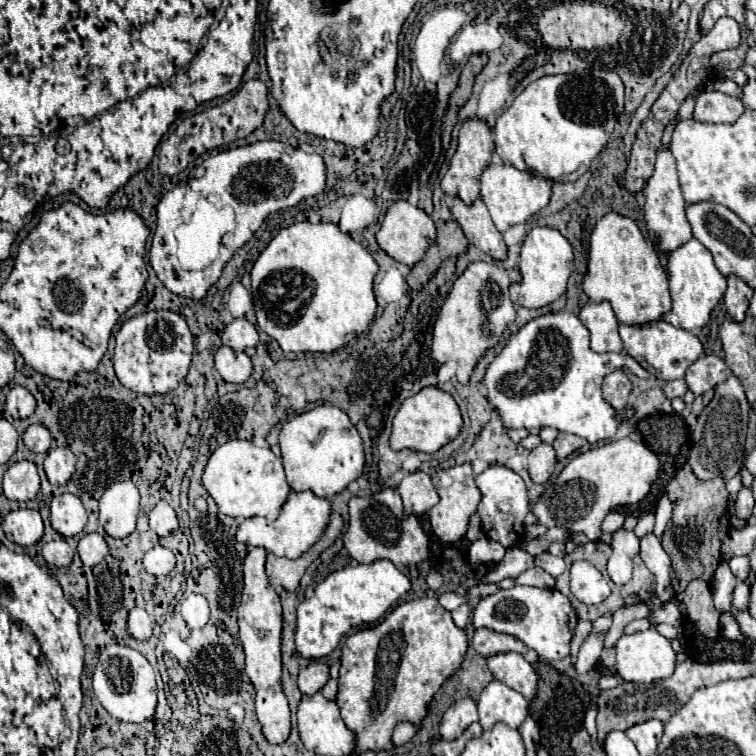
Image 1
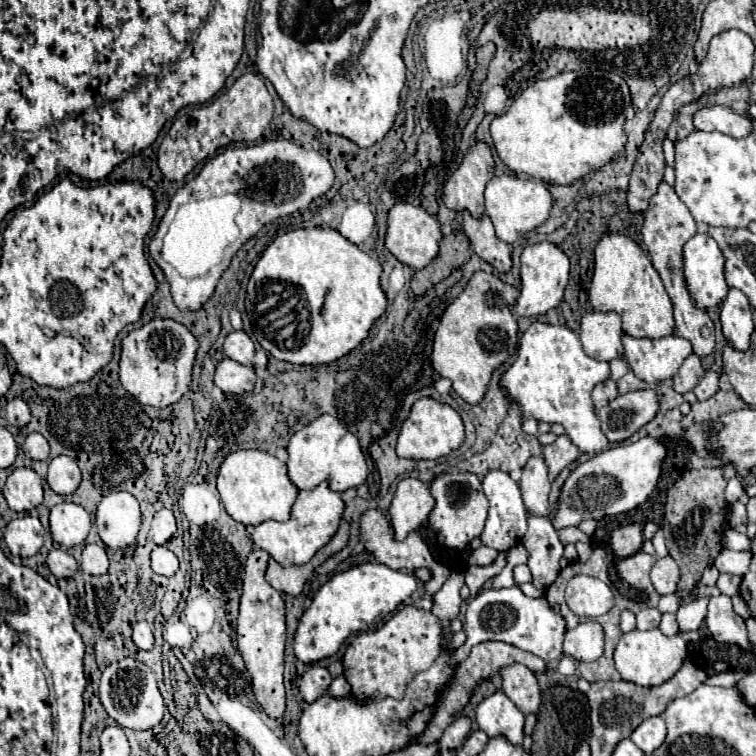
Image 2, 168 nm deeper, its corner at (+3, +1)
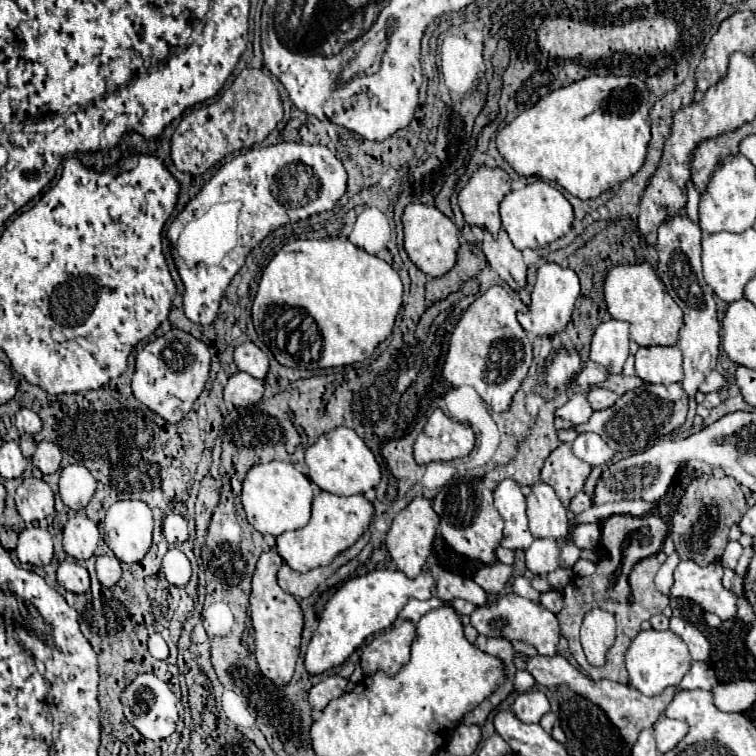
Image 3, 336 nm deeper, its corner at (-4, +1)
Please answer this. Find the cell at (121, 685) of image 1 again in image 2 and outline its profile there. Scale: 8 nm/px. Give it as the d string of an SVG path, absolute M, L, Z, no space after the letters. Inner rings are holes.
M123 657L119 661L113 661L103 669L99 683L99 699L107 715L115 719L121 727L129 727L129 729L151 729L163 719L163 711L165 711L165 703L157 689L153 671L145 663L133 657Z

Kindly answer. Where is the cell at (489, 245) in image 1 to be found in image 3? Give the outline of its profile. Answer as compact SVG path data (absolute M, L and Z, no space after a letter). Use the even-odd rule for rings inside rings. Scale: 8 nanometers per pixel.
M502 229L498 235L484 233L482 251L488 259L488 265L510 285L514 291L522 291L526 287L526 263L522 261L522 251L518 251L506 231Z

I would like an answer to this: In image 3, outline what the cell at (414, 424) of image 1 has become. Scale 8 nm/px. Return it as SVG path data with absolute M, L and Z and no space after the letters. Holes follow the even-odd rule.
M436 409L414 445L418 465L432 461L452 461L470 455L474 449L474 431L468 423L454 421Z

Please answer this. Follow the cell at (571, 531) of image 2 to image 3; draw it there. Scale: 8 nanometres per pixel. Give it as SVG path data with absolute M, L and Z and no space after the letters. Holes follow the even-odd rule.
M536 483L526 501L530 533L536 539L560 539L568 533L566 509L550 485Z

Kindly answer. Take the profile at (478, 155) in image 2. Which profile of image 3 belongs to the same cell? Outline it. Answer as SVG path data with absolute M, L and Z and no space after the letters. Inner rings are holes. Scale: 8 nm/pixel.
M480 167L458 195L458 205L468 225L482 227L492 235L500 231L500 201L510 193L512 179L500 167Z

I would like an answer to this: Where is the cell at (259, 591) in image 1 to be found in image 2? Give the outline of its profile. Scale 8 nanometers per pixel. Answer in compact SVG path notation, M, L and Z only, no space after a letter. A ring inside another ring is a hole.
M253 549L245 563L241 607L237 619L237 647L251 675L251 685L257 703L263 711L279 719L285 713L285 687L283 687L283 653L285 653L285 603L279 591L265 581L269 553Z

